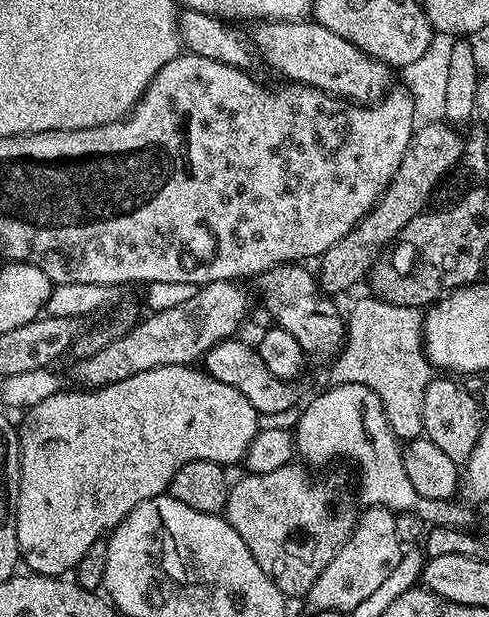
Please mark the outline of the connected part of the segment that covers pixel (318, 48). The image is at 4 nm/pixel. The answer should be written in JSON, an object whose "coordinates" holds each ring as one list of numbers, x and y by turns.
{"coordinates":[[263,21,256,27,259,28,253,31,253,40,262,62,264,59,277,74,284,75,282,77,284,80,292,83,304,83,307,87,324,91,326,95,336,95,339,99,360,105,379,102,392,86,392,68,361,53,355,45,349,45,349,41,345,41,345,37,337,37,337,33,333,33,333,29,325,29,325,25,314,21]]}

